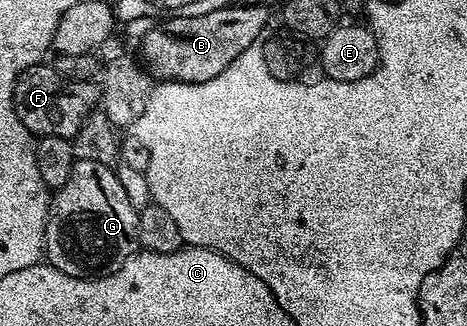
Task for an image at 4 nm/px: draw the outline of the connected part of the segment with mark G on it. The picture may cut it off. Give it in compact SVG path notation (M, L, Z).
M80 160L75 162L72 177L62 187L57 188L50 204L50 216L46 219L45 262L68 273L72 277L93 279L95 275L111 275L139 250L138 213L128 201L124 186L117 179L114 167L105 167L96 161Z

